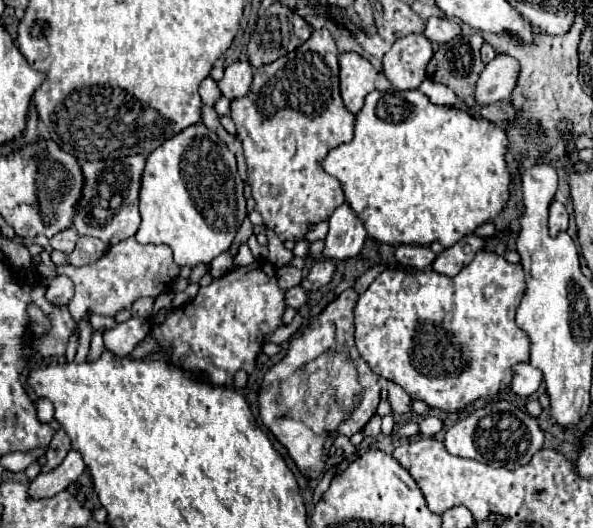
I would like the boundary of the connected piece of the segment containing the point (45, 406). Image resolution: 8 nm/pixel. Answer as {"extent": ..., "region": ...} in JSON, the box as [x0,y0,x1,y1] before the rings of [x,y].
{"extent":[38,399,54,423],"region":[[[38,399],[38,421],[40,423],[50,423],[54,415],[54,407],[50,401],[46,399]]]}

